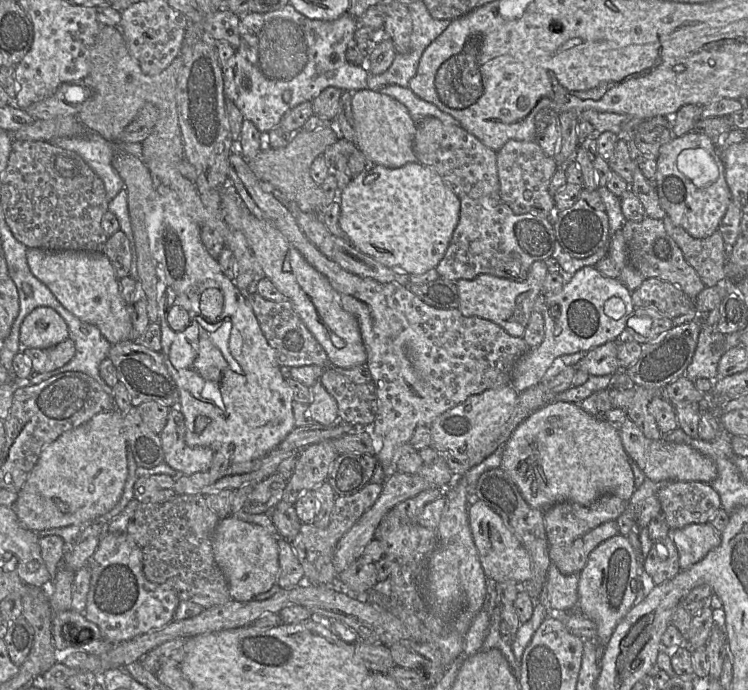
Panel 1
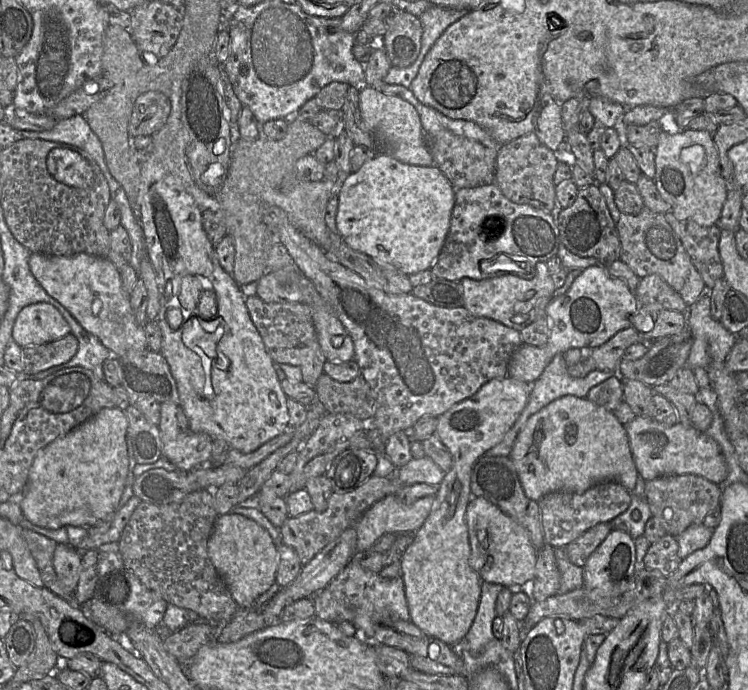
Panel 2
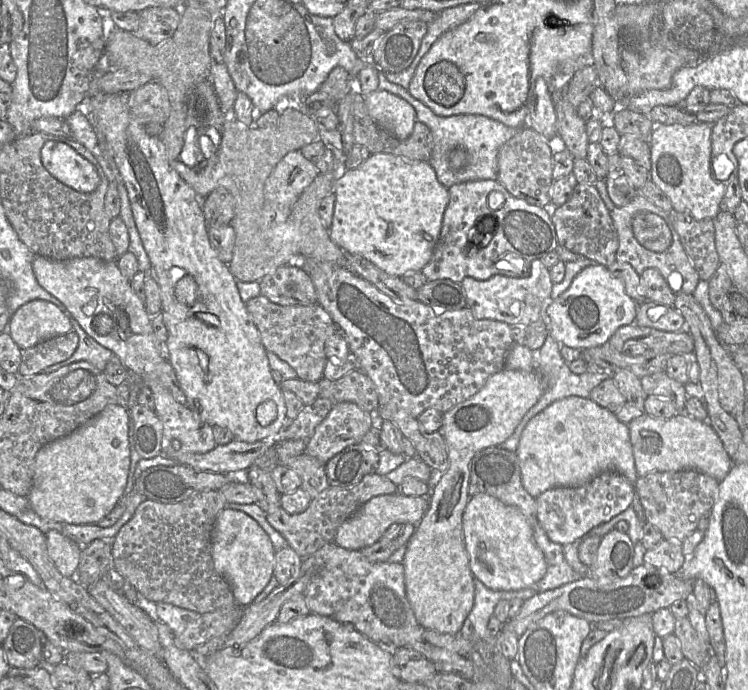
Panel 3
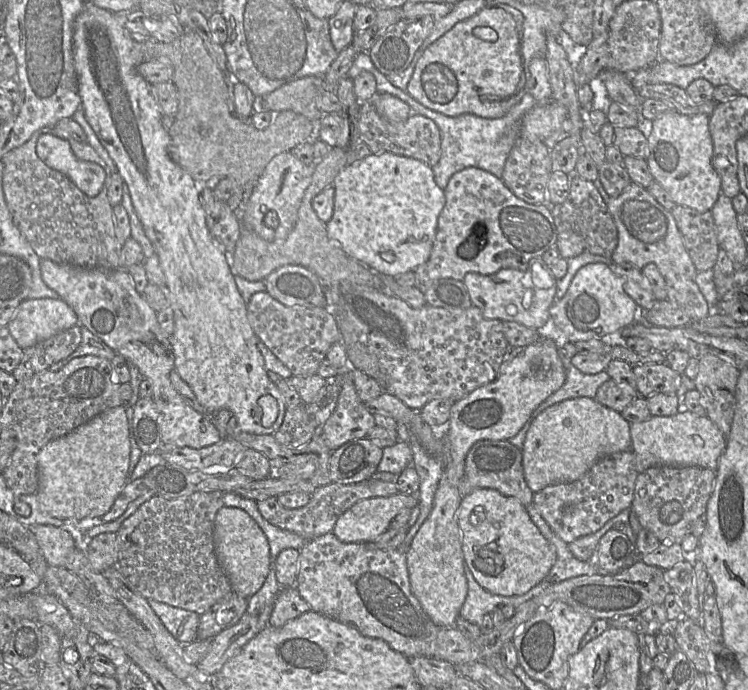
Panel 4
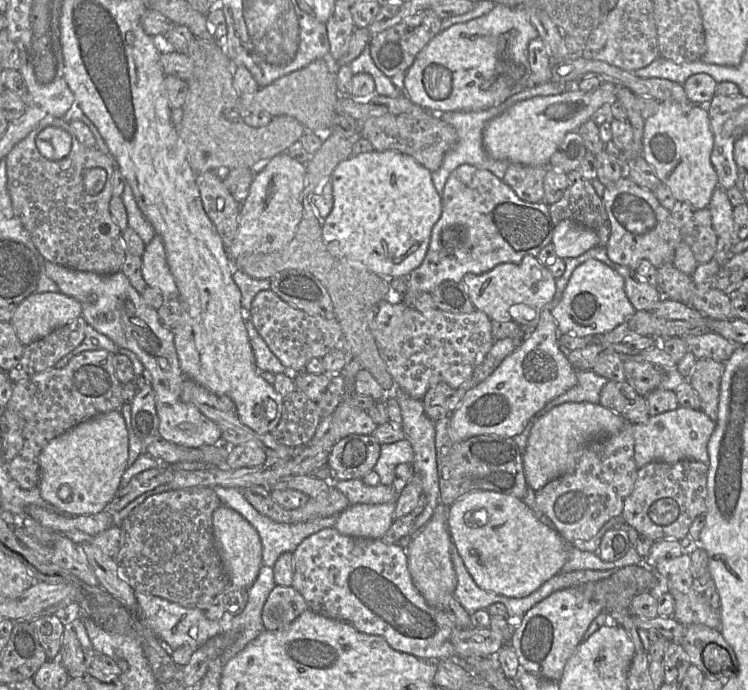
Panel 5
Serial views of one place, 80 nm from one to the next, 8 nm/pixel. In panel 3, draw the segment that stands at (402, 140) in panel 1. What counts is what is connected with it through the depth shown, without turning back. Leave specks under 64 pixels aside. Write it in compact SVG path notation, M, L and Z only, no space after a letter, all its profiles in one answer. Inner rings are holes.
M386 90L363 96L370 117L397 139L410 136L417 120L414 107L405 99Z

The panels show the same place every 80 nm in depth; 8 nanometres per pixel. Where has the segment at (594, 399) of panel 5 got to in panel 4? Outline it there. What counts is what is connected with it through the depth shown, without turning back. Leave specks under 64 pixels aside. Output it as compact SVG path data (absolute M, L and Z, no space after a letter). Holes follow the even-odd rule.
M554 333L553 340L556 342L557 353L563 363L566 379L557 391L551 394L533 411L531 418L537 417L546 408L564 400L579 397L595 398L598 388L611 379L605 371L596 374L580 372L571 364L570 359L566 357L566 353L562 348L563 343L567 341L566 338Z

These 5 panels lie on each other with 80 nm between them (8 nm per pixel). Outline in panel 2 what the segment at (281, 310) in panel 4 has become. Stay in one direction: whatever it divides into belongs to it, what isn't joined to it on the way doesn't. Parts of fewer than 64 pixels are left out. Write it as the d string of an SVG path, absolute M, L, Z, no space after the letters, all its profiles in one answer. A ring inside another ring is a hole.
M257 295L247 297L246 306L272 360L276 364L300 367L303 382L315 388L319 377L324 373L327 358L318 341L311 308L299 302L268 303Z

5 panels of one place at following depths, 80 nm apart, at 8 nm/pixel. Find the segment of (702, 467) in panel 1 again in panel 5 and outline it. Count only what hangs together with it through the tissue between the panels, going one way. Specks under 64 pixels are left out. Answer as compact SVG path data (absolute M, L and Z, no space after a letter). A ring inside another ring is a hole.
M678 407L656 416L650 416L646 423L635 424L634 459L638 468L648 463L660 461L676 463L680 460L694 460L708 465L707 444L715 429L712 421L702 410Z

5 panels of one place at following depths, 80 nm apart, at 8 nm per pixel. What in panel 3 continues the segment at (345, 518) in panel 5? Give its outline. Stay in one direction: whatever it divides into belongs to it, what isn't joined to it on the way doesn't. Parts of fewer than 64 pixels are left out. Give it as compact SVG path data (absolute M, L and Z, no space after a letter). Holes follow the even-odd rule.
M399 493L373 497L363 504L337 530L334 542L347 550L362 550L378 542L394 523L416 525L422 520L430 505L428 496L404 496Z

